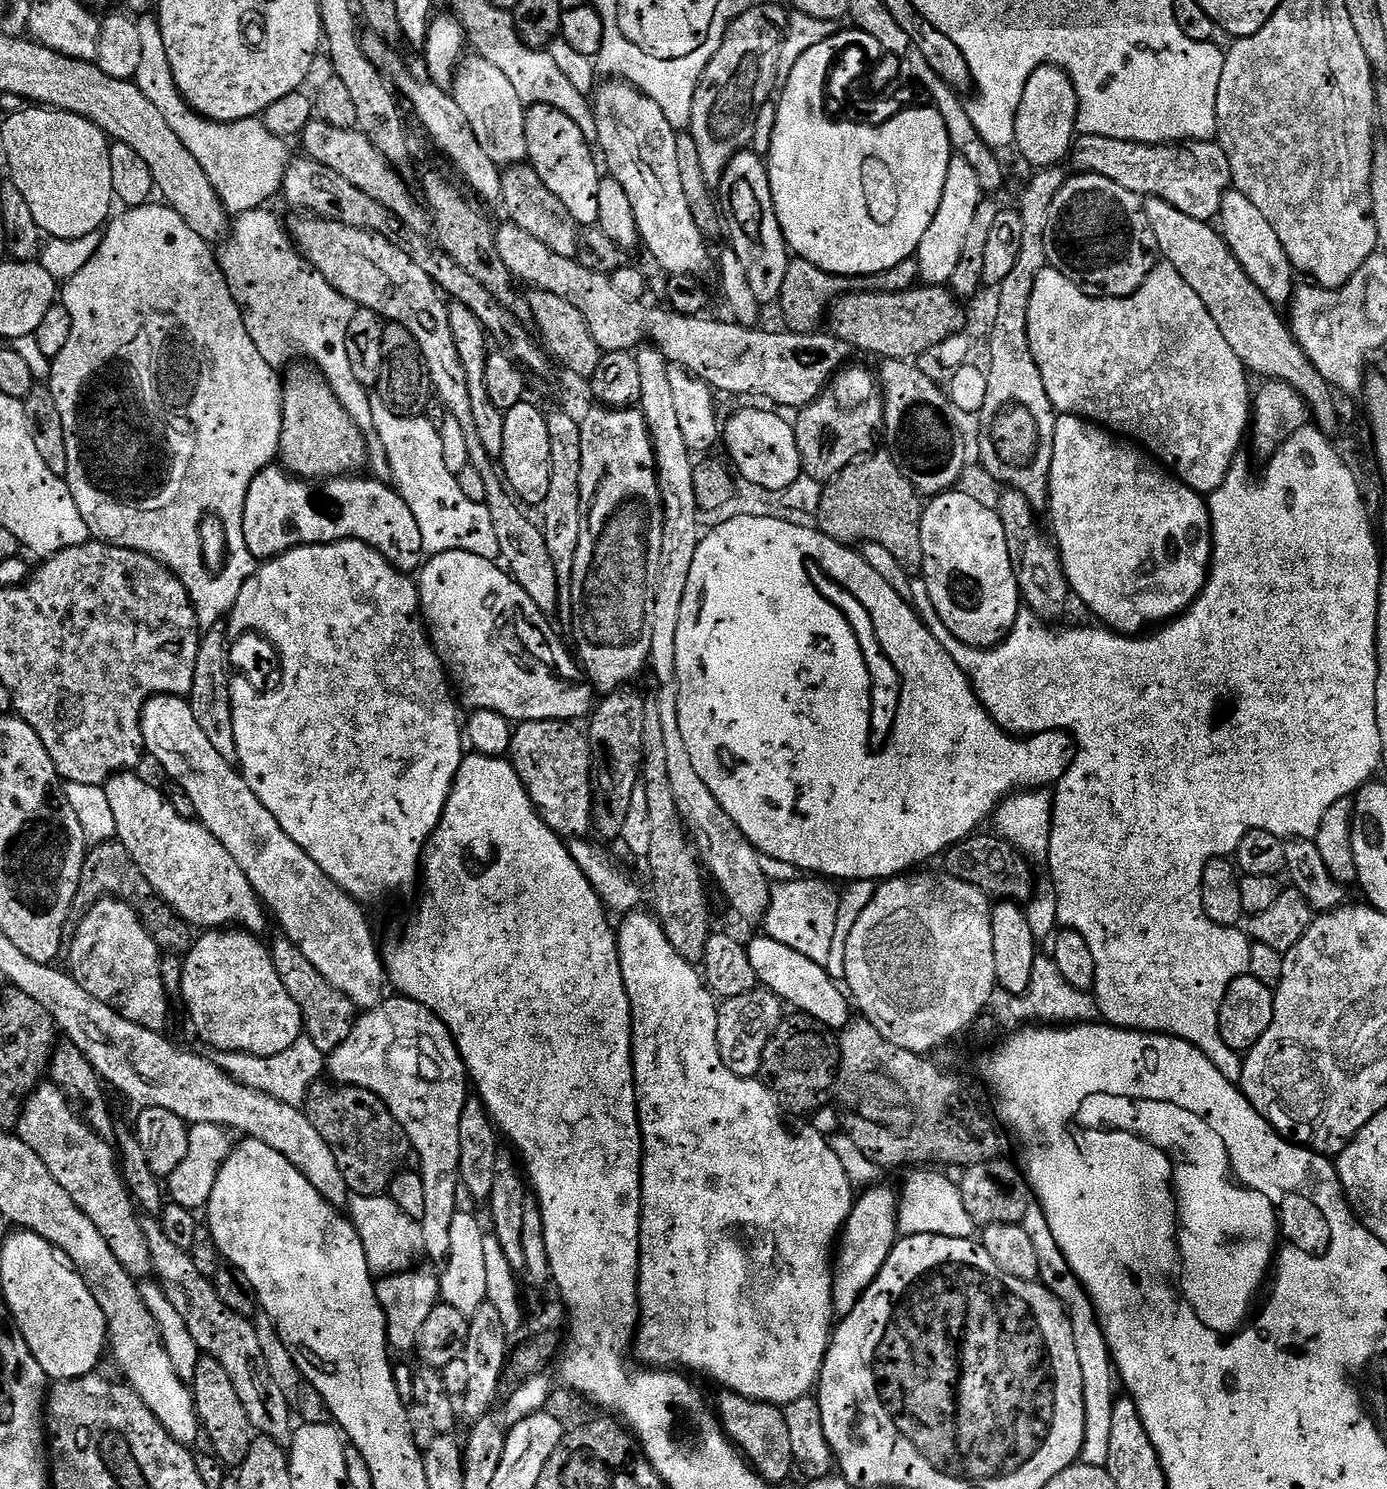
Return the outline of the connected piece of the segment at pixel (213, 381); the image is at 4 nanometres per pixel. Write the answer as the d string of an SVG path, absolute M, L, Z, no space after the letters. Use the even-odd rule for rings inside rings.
M156 203L128 208L120 217L117 215L103 229L98 252L63 285L62 302L66 310L70 310L72 325L70 339L66 341L62 354L51 361L50 387L58 406L58 414L62 418L62 426L66 430L68 489L89 533L97 541L138 550L165 564L186 586L201 629L207 630L221 623L231 613L238 594L244 589L244 583L256 575L258 557L250 554L246 546L242 518L250 482L254 482L258 473L269 467L280 454L284 386L281 373L266 362L254 344L254 338L246 330L240 308L220 273L220 262L213 245L194 234L194 230L190 230L187 222L173 208L169 208L167 203Z

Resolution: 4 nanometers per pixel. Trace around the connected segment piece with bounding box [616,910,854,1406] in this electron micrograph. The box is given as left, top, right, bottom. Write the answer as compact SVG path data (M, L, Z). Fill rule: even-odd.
M637 910L627 913L621 920L624 921L618 924L616 945L632 1007L632 1069L636 1079L640 1134L644 1137L644 1163L640 1165L640 1313L632 1341L633 1353L636 1352L637 1361L643 1365L654 1368L679 1366L709 1372L731 1392L747 1396L749 1400L765 1400L768 1404L785 1406L815 1389L820 1378L820 1367L828 1352L830 1329L834 1324L834 1245L844 1231L844 1223L852 1209L854 1185L825 1133L814 1126L800 1128L796 1133L788 1132L780 1117L781 1101L777 1093L763 1079L734 1074L734 1070L722 1062L718 1050L717 997L708 987L701 969L670 944L657 917ZM716 1268L733 1268L736 1280Z

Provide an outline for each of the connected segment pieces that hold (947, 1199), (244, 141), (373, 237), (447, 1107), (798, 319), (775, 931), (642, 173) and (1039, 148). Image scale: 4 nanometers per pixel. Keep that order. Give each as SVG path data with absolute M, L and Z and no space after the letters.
M912 1170L908 1181L898 1192L900 1218L898 1228L904 1236L914 1234L934 1234L950 1238L973 1239L974 1225L966 1206L962 1203L960 1185L955 1179L943 1176L940 1170Z
M155 13L142 14L137 17L136 24L140 33L142 43L142 55L138 70L134 77L134 83L142 90L146 98L158 107L158 110L165 115L166 122L178 138L182 139L194 158L197 158L199 165L206 171L206 176L210 178L211 184L220 195L225 209L234 216L243 212L249 212L250 209L261 208L276 193L283 189L285 170L289 165L292 154L288 152L289 144L283 137L276 136L259 117L247 117L232 121L215 121L208 117L201 117L198 112L181 95L176 78L173 74L173 68L170 66L168 55L165 54L166 46L162 39L159 17Z
M300 214L293 224L290 224L290 235L297 248L304 254L304 259L312 267L317 268L347 300L352 301L353 305L369 308L377 312L385 321L393 324L402 324L406 326L422 346L424 361L428 367L428 373L432 379L432 387L438 400L448 407L447 413L457 418L462 424L466 434L467 449L471 465L476 467L482 476L486 486L486 496L484 503L490 510L490 518L494 522L494 534L498 537L498 546L500 547L499 559L506 565L507 571L513 580L530 594L534 601L534 606L545 614L552 614L560 608L560 587L558 586L558 574L554 574L554 561L550 559L550 550L544 537L541 525L536 524L523 512L525 509L518 503L517 497L506 487L501 473L492 465L494 459L493 453L489 447L484 445L479 436L479 430L475 426L474 414L471 413L470 390L467 389L466 370L459 360L458 346L455 345L454 334L451 332L450 318L448 317L448 307L445 297L442 295L438 285L432 281L430 274L414 262L408 251L400 247L395 240L379 232L369 232L367 228L355 228L349 224L343 224L341 220L330 220L322 216L311 214Z
M392 994L380 1001L375 1008L367 1009L363 1014L357 1015L356 1025L350 1030L350 1034L346 1038L346 1042L339 1044L335 1050L330 1053L326 1060L327 1075L332 1075L337 1085L340 1086L355 1086L363 1091L370 1092L373 1095L381 1097L387 1108L394 1114L396 1121L404 1127L404 1135L407 1143L416 1151L416 1156L420 1159L418 1171L422 1178L422 1187L426 1189L426 1210L418 1219L422 1226L422 1242L424 1243L424 1252L427 1255L447 1257L450 1250L450 1224L452 1223L458 1205L456 1205L456 1195L462 1192L462 1183L460 1177L460 1160L459 1160L459 1126L461 1125L461 1117L463 1107L466 1106L470 1097L470 1081L468 1079L468 1069L464 1066L464 1059L460 1056L458 1046L454 1042L454 1038L450 1034L448 1027L435 1016L426 1007L425 1004L420 1004L417 1000L409 1000L403 994Z
M799 258L789 259L786 266L786 279L782 281L782 290L780 291L780 299L778 301L778 309L784 315L787 331L789 332L815 332L821 327L820 323L825 323L826 317L829 315L832 303L839 296L849 292L905 292L907 288L917 287L920 280L920 271L918 270L918 262L913 258L898 262L898 266L890 266L890 270L879 272L878 274L866 274L865 276L835 276L833 272L822 270L818 266L814 266L814 262L809 260L801 260Z
M798 876L795 880L779 881L772 889L771 902L762 926L765 935L788 945L814 960L825 961L831 951L838 920L840 892L831 881L817 876Z
M619 78L609 79L608 84L601 83L594 92L594 111L596 114L596 125L598 126L598 142L600 143L599 151L604 152L604 160L608 163L611 179L622 182L622 186L626 190L627 196L630 197L630 206L634 206L634 218L638 222L638 230L640 231L640 240L642 244L648 247L647 253L651 257L656 257L658 262L662 264L671 274L675 273L689 273L691 275L704 274L708 267L713 267L714 256L708 253L708 244L706 236L700 231L696 225L695 216L691 213L690 203L686 200L686 193L682 186L682 172L678 166L678 142L676 141L677 129L672 127L671 122L666 118L666 114L662 114L662 106L658 106L658 102L654 102L644 92L639 92L633 84L628 83L626 80Z
M1043 64L1030 74L1026 90L1022 90L1022 102L1014 126L1015 151L1020 151L1021 158L1032 170L1063 165L1077 139L1080 115L1080 94L1072 77L1056 64Z

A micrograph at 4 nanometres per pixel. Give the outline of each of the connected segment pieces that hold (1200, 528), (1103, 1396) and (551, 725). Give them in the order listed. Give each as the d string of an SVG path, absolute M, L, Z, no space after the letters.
M1057 415L1054 430L1054 462L1048 483L1048 505L1050 517L1052 516L1051 531L1059 547L1060 560L1064 563L1066 578L1075 599L1080 599L1100 619L1097 621L1103 622L1107 627L1121 634L1140 634L1145 631L1144 624L1160 626L1165 622L1171 622L1188 611L1188 607L1198 599L1200 591L1206 586L1212 566L1212 515L1208 511L1207 499L1182 483L1179 476L1169 471L1159 459L1149 455L1143 447L1113 434L1109 429L1093 424L1091 420L1085 420L1082 416Z
M1033 1202L1030 1210L1026 1210L1024 1219L1026 1234L1030 1234L1030 1242L1034 1242L1034 1251L1038 1253L1039 1283L1050 1289L1060 1300L1068 1314L1068 1321L1074 1334L1074 1346L1078 1346L1078 1362L1082 1362L1082 1390L1086 1402L1086 1434L1084 1445L1080 1451L1080 1460L1090 1466L1105 1467L1110 1454L1110 1426L1114 1419L1114 1406L1118 1399L1118 1373L1112 1362L1112 1352L1100 1326L1100 1317L1088 1297L1084 1284L1074 1274L1064 1257L1063 1250L1054 1238L1054 1230L1050 1230L1050 1222L1040 1208L1039 1203Z
M526 720L515 725L512 734L510 759L516 768L518 778L528 791L528 797L540 817L561 838L584 838L593 831L592 802L594 799L594 769L592 767L592 746L587 735L580 732L575 723L567 720Z

